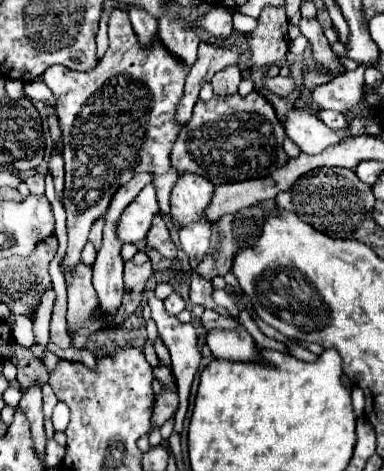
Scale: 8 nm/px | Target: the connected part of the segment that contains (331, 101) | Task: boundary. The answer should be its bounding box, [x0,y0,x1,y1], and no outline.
[313,63,367,113]

